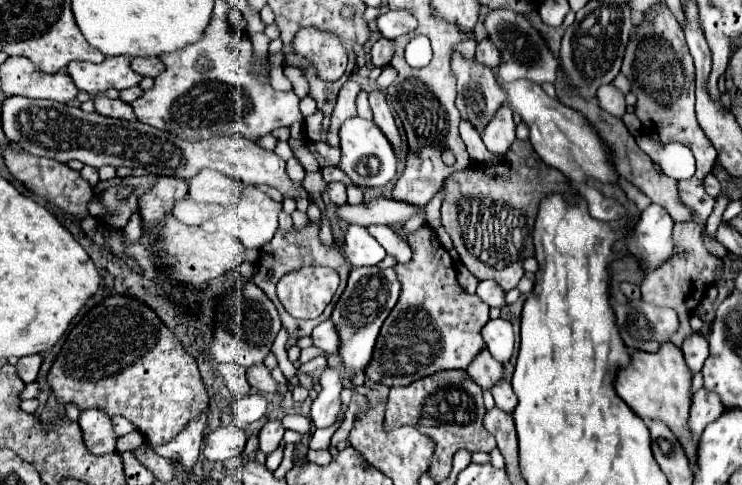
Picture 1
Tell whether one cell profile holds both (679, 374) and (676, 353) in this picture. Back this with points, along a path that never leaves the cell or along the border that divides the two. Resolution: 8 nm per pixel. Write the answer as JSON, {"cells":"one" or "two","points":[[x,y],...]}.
{"cells":"one","points":[[679,364]]}

